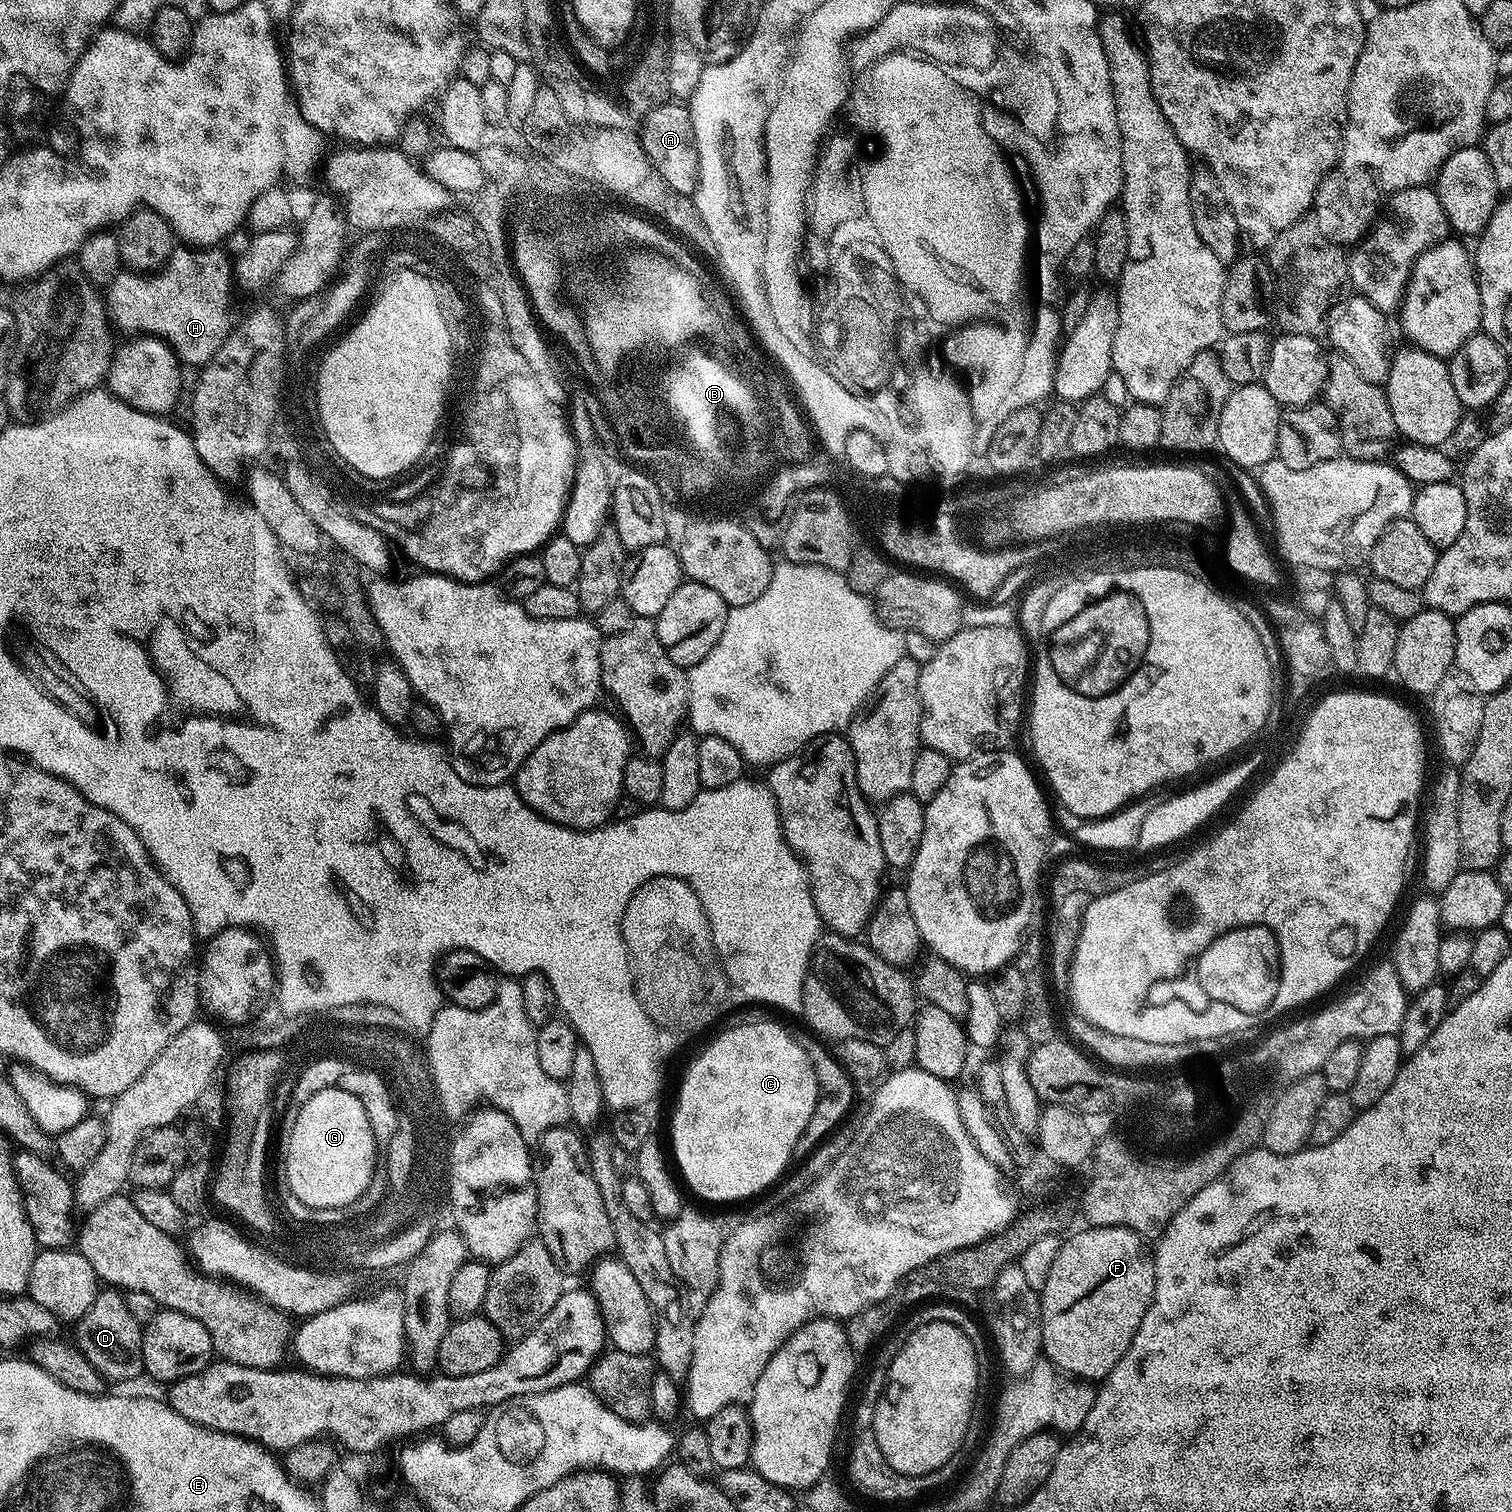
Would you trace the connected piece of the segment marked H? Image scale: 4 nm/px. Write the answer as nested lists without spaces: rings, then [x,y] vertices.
[[[180,246],[173,251],[167,265],[155,274],[137,274],[125,271],[112,281],[106,292],[106,311],[109,321],[128,334],[154,336],[172,347],[172,351],[185,365],[203,366],[228,337],[228,290],[234,286],[234,268],[229,257],[220,250],[193,250]]]

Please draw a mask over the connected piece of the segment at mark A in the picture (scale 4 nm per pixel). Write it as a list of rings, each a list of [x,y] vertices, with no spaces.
[[[667,102],[650,110],[643,117],[638,139],[644,152],[650,158],[654,170],[662,174],[666,186],[670,190],[678,190],[678,194],[695,197],[699,186],[700,168],[698,166],[698,150],[694,138],[692,115],[687,107],[680,102]]]

